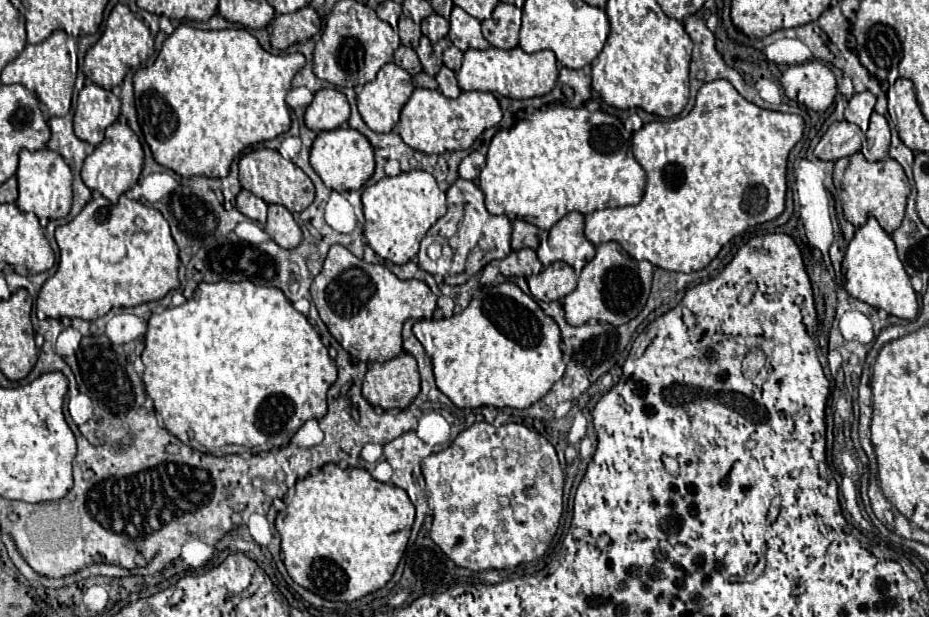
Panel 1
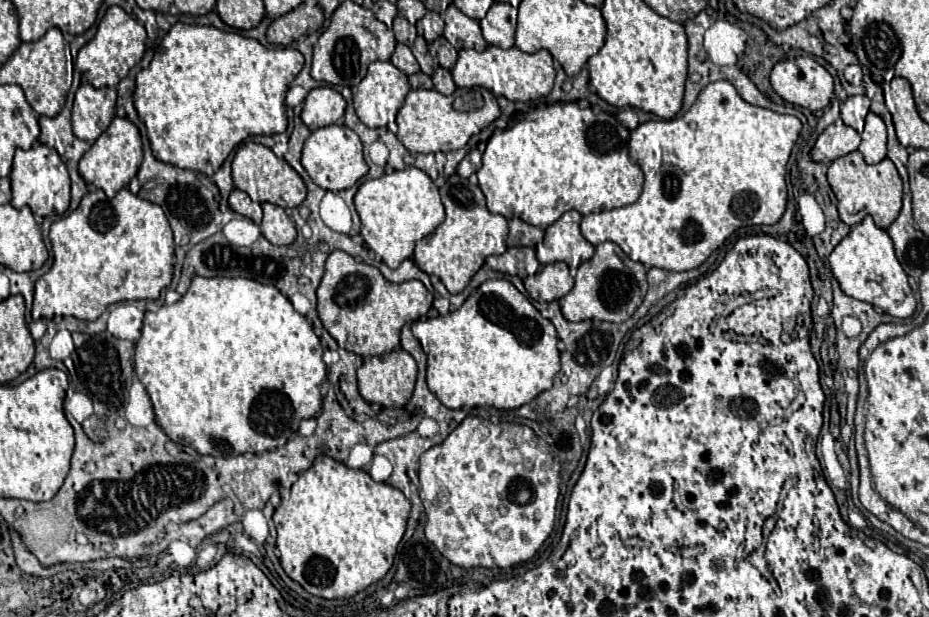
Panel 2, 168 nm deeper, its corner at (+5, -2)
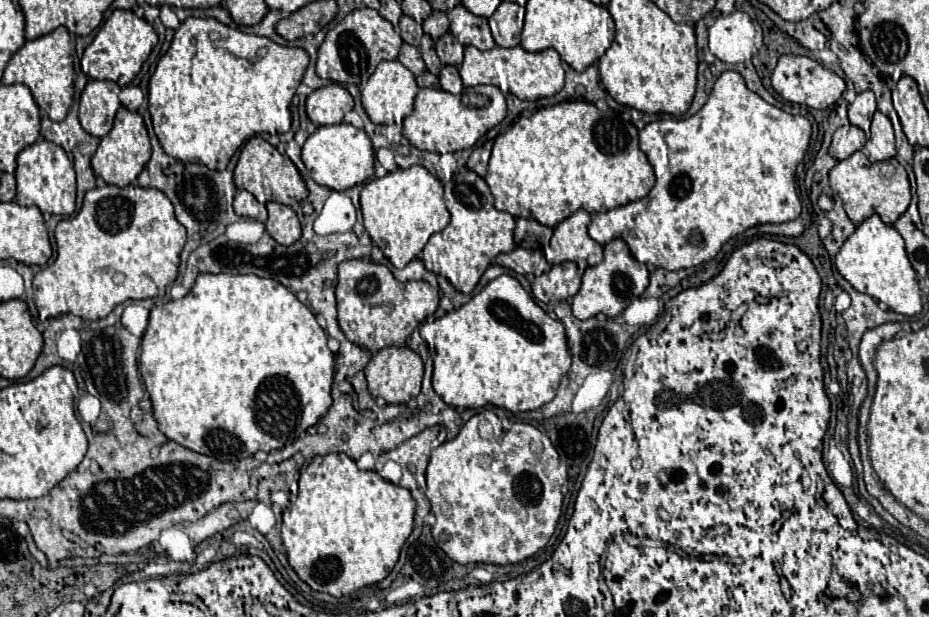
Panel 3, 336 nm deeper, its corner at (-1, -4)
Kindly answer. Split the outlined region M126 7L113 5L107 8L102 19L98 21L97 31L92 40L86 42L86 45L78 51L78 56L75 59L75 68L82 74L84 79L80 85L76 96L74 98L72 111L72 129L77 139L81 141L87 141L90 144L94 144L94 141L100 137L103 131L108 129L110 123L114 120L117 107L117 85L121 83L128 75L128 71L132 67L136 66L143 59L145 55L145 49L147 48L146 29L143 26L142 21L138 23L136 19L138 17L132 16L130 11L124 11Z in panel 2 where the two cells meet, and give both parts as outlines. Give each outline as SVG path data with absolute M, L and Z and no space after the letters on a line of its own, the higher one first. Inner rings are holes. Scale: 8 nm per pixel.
M113 5L107 8L102 19L98 21L97 31L92 40L78 51L75 59L75 68L82 74L84 81L95 87L117 88L128 75L128 71L143 59L147 48L146 29L142 21L138 23L138 17L132 16L130 11L124 11L126 7Z
M86 81L76 91L72 111L72 129L77 139L94 144L114 120L117 88L95 89Z

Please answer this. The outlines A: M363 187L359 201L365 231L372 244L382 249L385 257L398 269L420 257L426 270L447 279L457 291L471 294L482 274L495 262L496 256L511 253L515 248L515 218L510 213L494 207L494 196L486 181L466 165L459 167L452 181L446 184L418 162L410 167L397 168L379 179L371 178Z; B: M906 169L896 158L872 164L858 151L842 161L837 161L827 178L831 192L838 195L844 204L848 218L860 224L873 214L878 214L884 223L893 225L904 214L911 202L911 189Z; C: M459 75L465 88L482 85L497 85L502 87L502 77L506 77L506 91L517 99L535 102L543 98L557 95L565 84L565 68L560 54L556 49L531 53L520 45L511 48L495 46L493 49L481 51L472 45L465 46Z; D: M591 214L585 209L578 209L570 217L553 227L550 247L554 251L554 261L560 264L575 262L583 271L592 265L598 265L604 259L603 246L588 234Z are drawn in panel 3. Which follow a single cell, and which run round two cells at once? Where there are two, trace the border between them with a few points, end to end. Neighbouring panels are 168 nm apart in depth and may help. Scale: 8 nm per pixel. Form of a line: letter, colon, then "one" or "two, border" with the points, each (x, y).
A: two, border (443, 184), (443, 201), (450, 218), (441, 230), (427, 240), (420, 251), (420, 256)
B: one
C: one
D: one

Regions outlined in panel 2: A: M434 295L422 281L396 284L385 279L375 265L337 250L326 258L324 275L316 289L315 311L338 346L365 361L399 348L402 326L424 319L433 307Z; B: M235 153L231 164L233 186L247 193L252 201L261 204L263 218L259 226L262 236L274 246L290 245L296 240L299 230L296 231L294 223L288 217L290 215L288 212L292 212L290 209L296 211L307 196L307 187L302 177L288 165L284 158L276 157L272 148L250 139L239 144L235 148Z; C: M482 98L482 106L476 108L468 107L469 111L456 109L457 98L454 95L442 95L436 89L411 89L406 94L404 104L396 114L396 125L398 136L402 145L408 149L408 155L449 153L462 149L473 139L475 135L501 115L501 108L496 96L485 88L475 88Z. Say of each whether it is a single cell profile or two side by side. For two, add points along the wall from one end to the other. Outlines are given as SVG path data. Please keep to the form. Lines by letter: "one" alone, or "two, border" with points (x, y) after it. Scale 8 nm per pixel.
A: one
B: two, border (261, 204), (263, 202), (271, 202), (288, 211)
C: one

